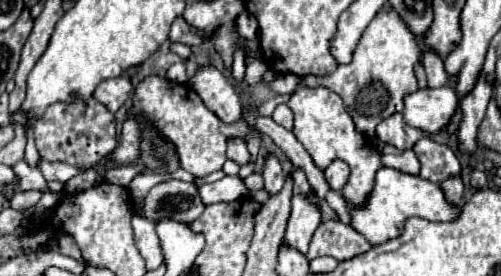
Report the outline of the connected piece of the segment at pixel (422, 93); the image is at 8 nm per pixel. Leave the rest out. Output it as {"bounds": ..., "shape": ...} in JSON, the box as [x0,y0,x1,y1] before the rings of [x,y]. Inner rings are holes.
{"bounds":[403,86,459,134],"shape":[[[451,86],[441,88],[419,88],[403,98],[405,122],[423,132],[435,134],[455,114],[459,100]]]}

